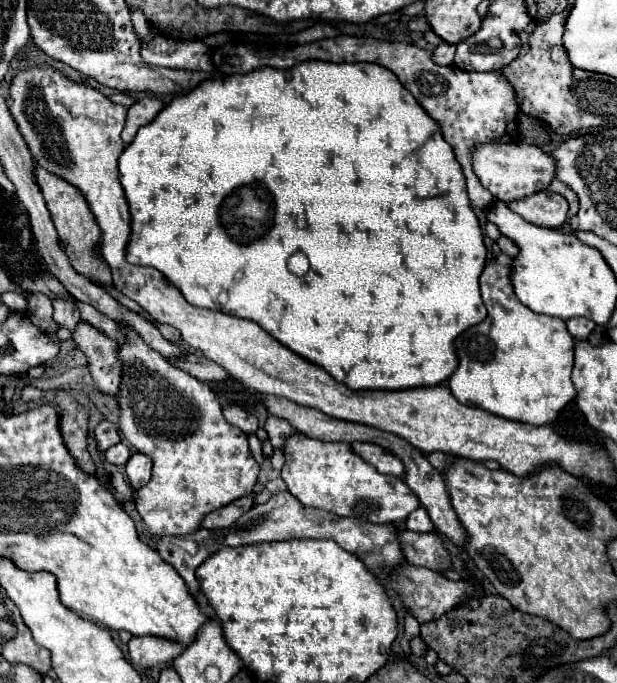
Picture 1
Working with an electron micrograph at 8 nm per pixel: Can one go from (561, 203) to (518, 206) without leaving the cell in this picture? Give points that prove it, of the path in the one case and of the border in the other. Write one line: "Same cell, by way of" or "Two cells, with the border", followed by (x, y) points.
Same cell, by way of (559, 213), (541, 215)

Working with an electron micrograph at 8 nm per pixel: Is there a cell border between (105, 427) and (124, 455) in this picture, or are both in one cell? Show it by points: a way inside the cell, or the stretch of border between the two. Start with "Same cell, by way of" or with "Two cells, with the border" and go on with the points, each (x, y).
Two cells, with the border (102, 453), (106, 452), (110, 447), (113, 447), (114, 445), (121, 443), (123, 440)

